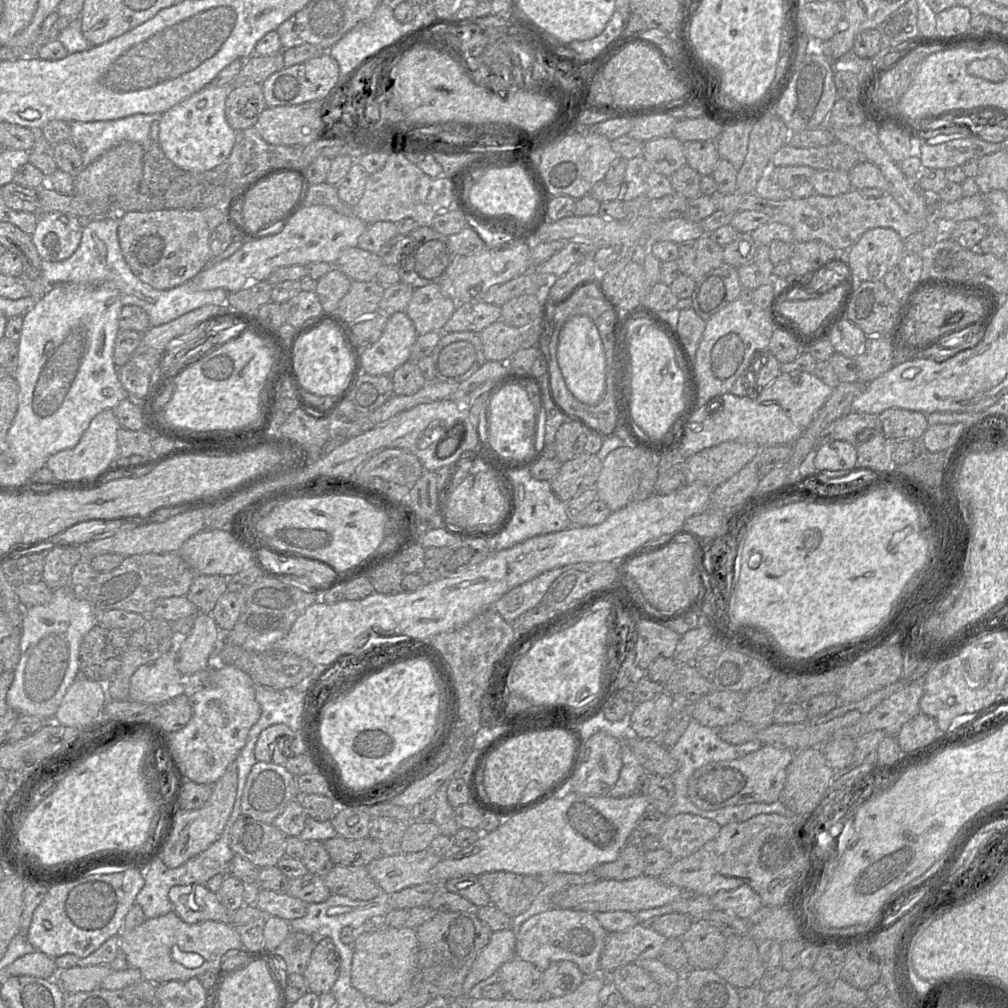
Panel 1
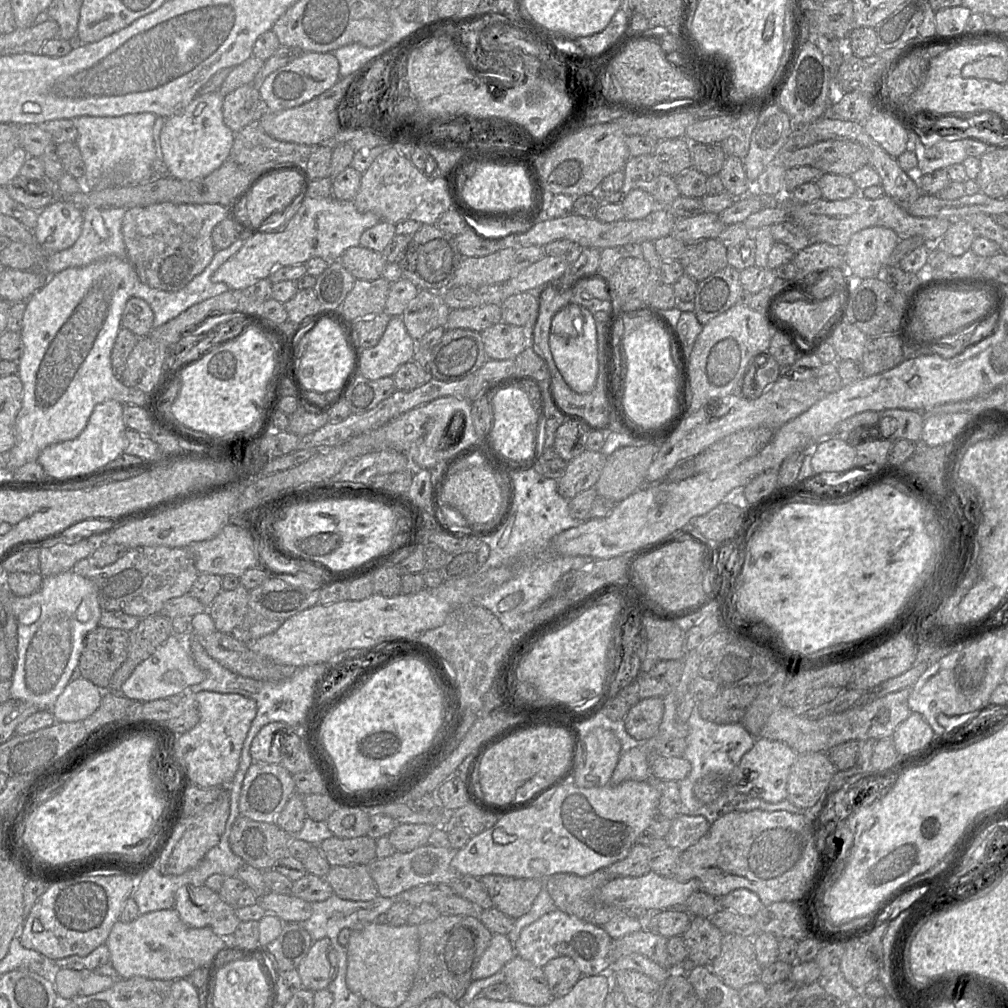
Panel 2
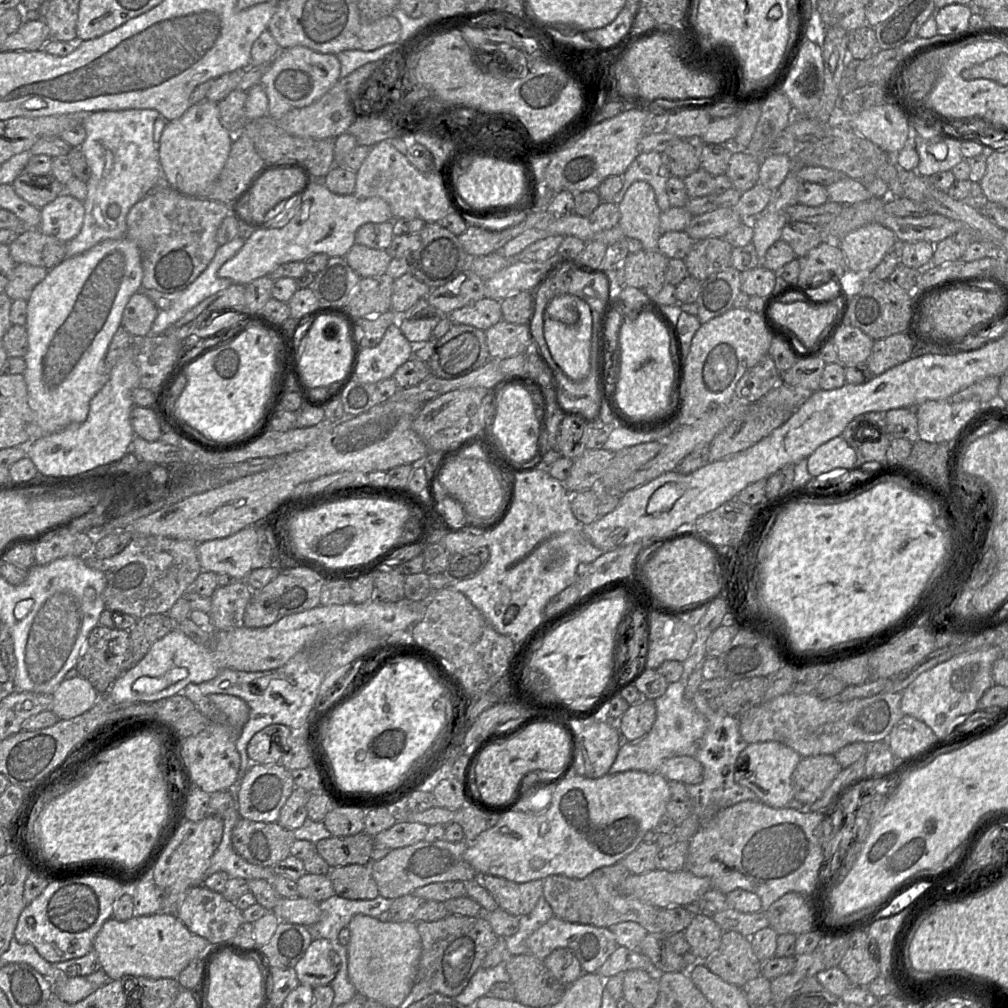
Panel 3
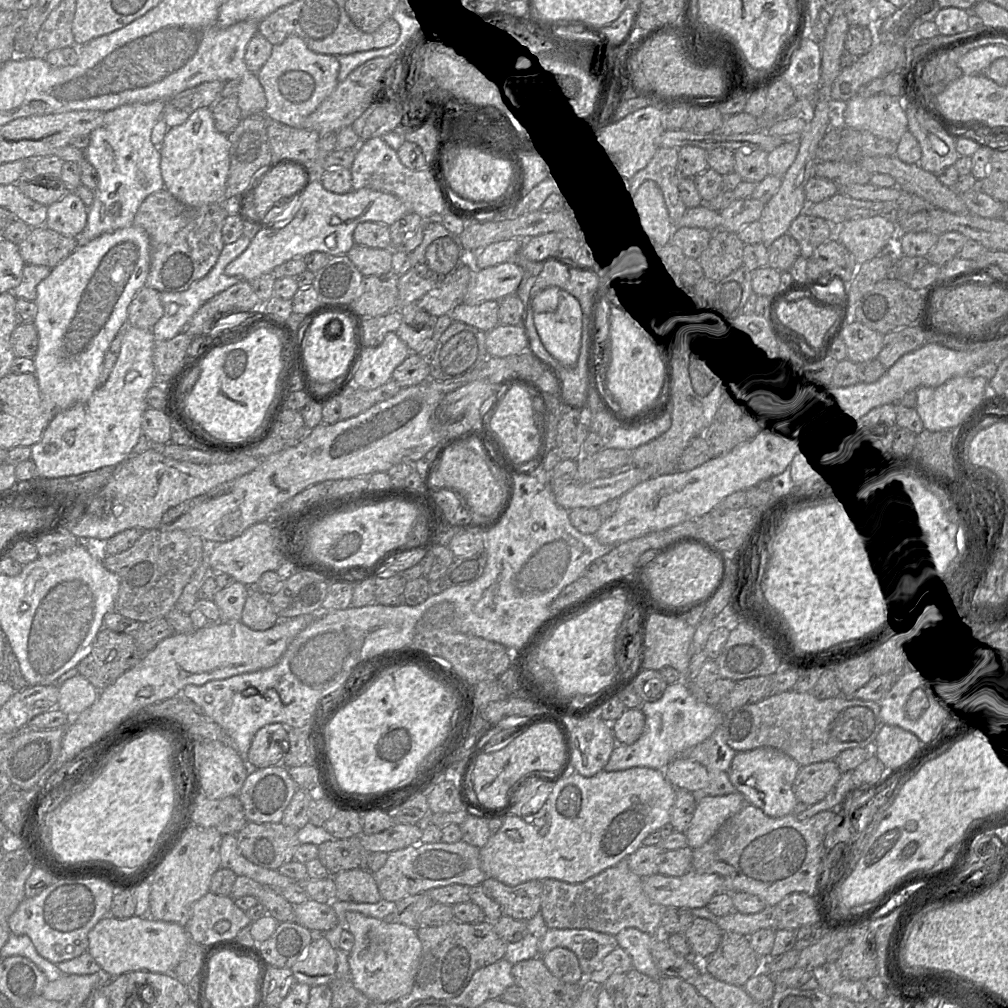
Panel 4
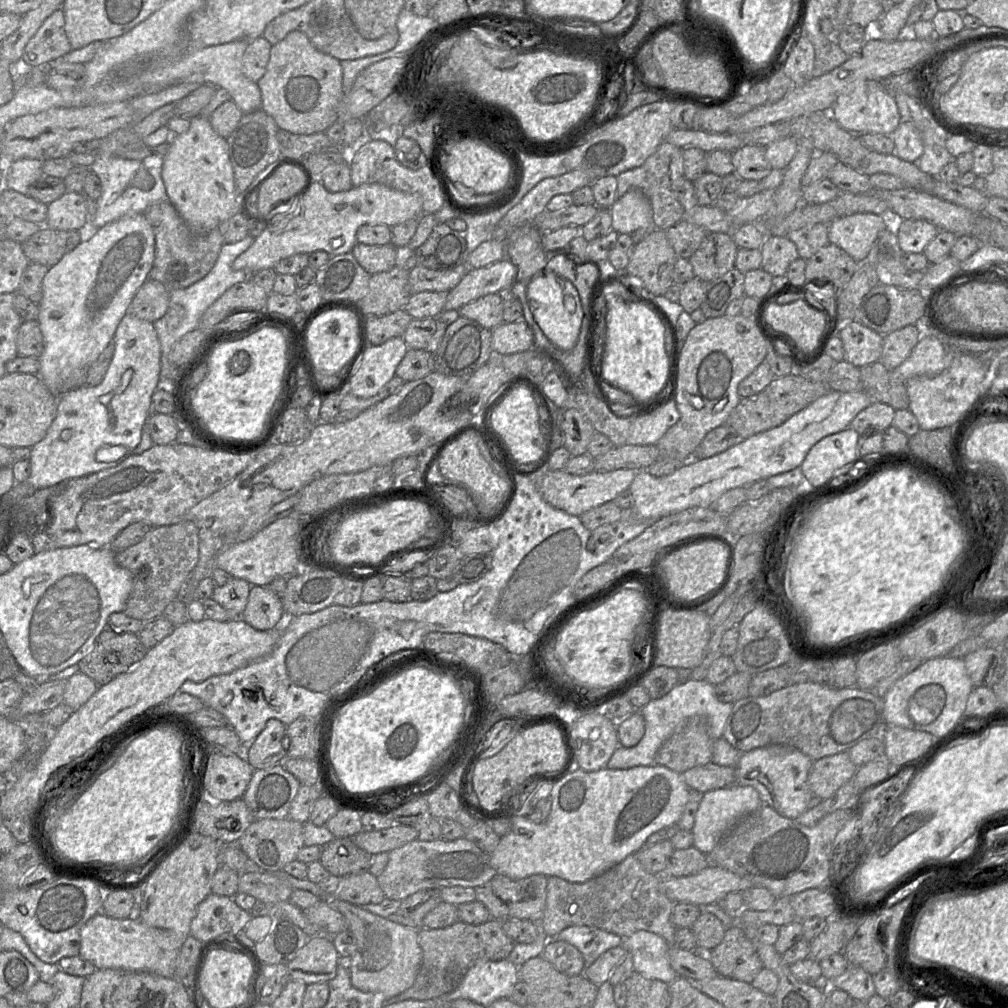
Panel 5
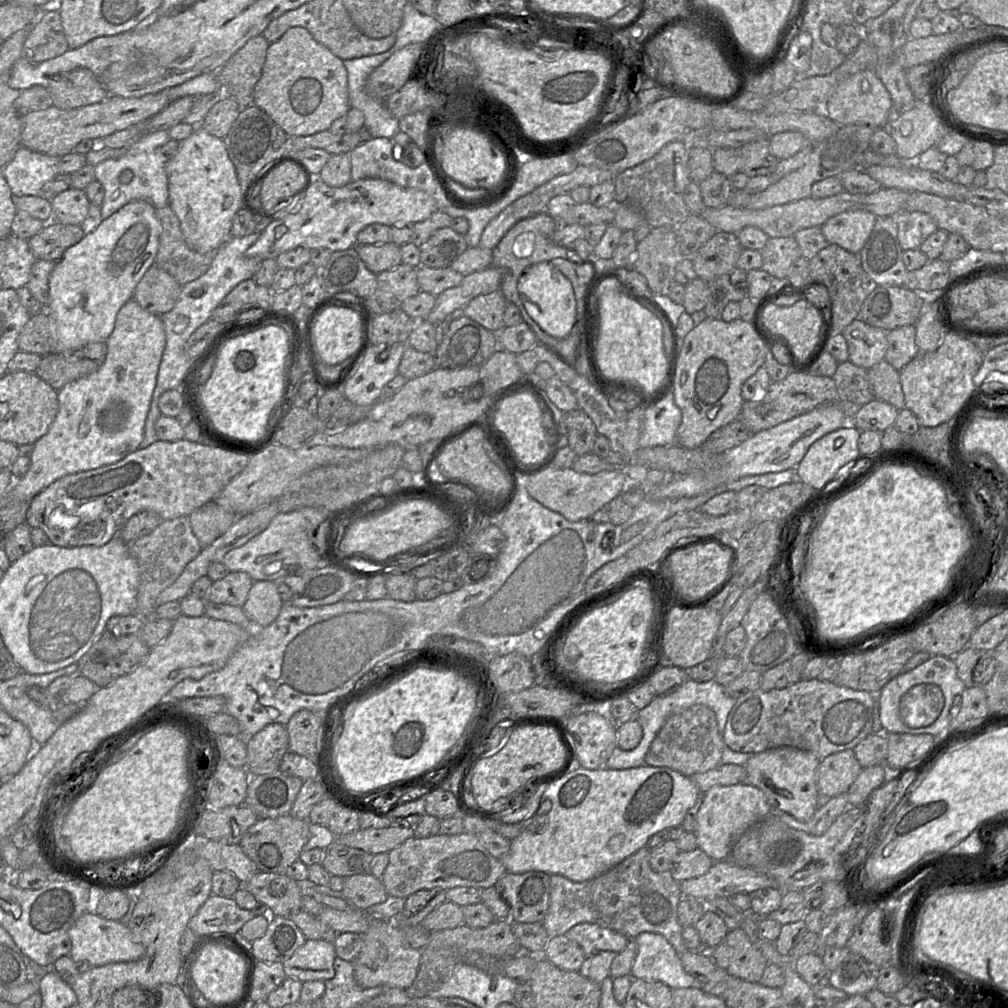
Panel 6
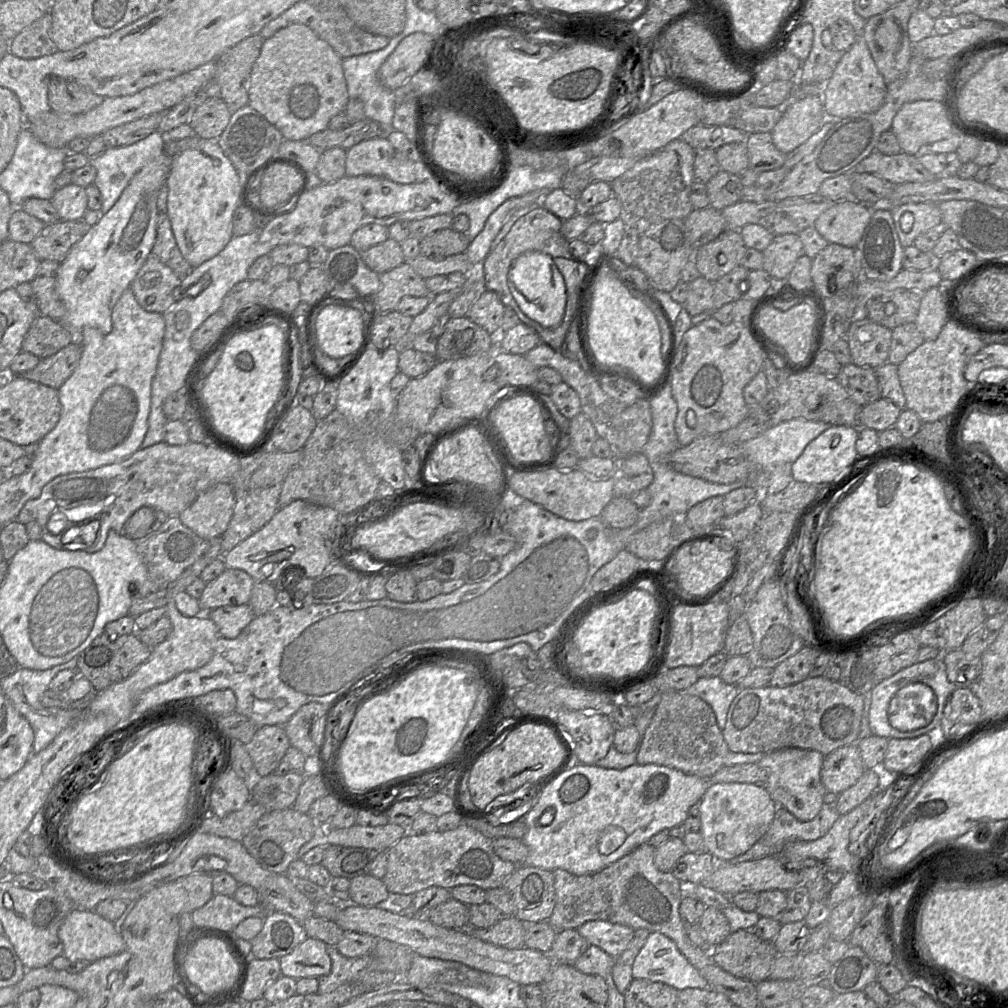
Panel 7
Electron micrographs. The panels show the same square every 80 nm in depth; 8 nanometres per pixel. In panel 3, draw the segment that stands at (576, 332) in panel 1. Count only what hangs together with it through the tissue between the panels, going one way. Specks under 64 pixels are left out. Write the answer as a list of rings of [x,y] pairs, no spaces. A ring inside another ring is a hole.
[[[573,295],[553,298],[546,307],[543,325],[548,349],[563,373],[574,382],[581,382],[590,372],[593,333],[592,311],[587,303]]]

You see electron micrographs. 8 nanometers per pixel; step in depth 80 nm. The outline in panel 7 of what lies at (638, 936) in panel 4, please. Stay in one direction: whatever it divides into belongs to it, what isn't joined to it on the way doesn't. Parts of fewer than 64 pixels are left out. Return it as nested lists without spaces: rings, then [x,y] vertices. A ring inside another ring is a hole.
[[[650,932],[632,964],[632,978],[662,982],[678,991],[686,988],[709,988],[699,970],[687,960],[670,938],[660,932]]]

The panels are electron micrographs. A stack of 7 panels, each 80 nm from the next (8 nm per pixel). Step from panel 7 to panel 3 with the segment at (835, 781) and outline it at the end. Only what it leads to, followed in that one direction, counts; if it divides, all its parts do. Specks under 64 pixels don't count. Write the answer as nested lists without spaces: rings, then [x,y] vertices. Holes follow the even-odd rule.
[[[834,755],[801,758],[791,776],[794,799],[804,805],[813,804],[841,770]]]

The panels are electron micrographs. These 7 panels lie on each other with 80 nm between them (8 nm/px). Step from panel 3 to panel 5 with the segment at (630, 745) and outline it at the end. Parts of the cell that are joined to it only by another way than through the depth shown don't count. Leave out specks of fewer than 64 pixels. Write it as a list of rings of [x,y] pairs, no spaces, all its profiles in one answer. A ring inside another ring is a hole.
[[[688,679],[686,681],[679,681],[666,695],[664,695],[661,698],[658,699],[651,699],[641,710],[635,710],[635,711],[640,711],[641,715],[644,718],[645,721],[645,733],[644,736],[642,737],[642,739],[638,742],[637,745],[630,747],[630,748],[626,748],[623,746],[618,746],[617,749],[614,751],[612,757],[610,758],[609,762],[606,765],[607,769],[611,769],[611,770],[617,770],[617,769],[629,769],[629,768],[633,768],[633,767],[637,767],[637,766],[650,766],[655,764],[655,755],[657,753],[657,751],[660,749],[660,747],[663,745],[664,742],[666,742],[673,734],[679,732],[683,727],[684,727],[684,721],[686,721],[688,718],[692,717],[692,716],[701,716],[701,717],[705,717],[708,721],[708,726],[709,726],[709,735],[713,740],[716,740],[718,738],[721,738],[723,735],[723,731],[724,731],[724,727],[726,724],[726,720],[731,712],[733,704],[732,703],[726,703],[726,702],[721,702],[719,701],[716,696],[715,696],[715,691],[714,691],[714,685],[709,683],[707,680],[700,680],[700,681],[696,681],[696,680],[691,680]]]

